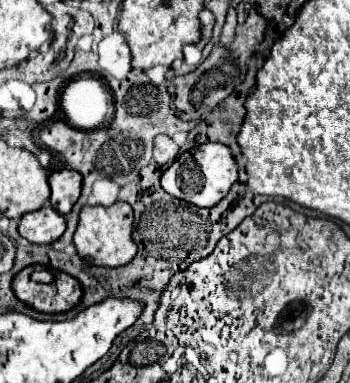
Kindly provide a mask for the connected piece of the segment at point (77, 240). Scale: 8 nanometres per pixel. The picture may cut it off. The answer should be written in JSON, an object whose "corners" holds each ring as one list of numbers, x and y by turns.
{"corners":[[118,201,110,207,86,205,80,211,80,223,74,233,74,245,78,249,78,255,90,265,100,265,100,267,122,267,130,263,138,251,132,239,132,225,134,225,134,211,128,203]]}

